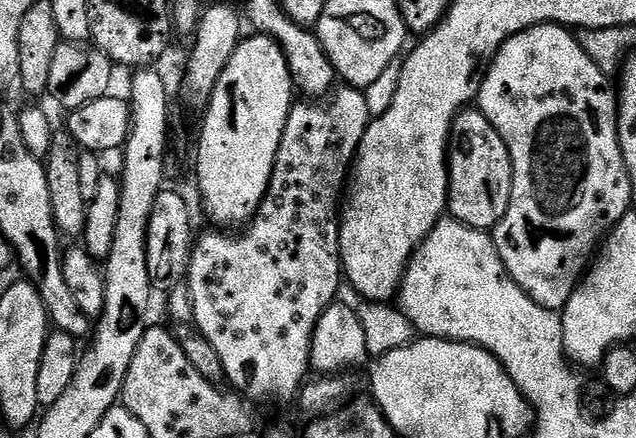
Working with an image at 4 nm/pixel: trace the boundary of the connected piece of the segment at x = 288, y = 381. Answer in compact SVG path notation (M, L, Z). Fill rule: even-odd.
M335 87L322 99L303 99L292 104L281 135L273 175L255 216L242 231L215 231L219 233L203 233L200 237L198 234L194 242L185 278L191 297L193 325L217 351L226 384L252 402L294 402L308 380L314 329L322 313L338 298L335 296L341 282L341 198L355 152L359 150L367 124L372 119L362 89Z

